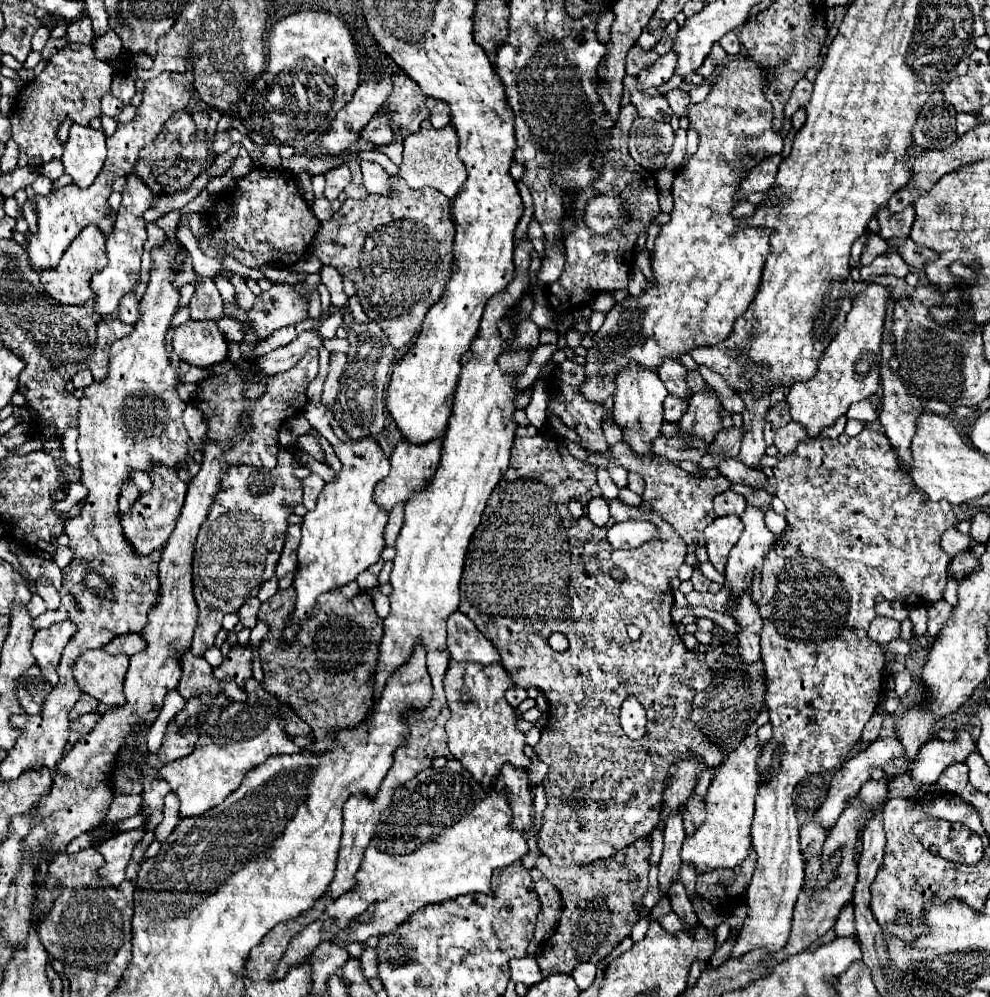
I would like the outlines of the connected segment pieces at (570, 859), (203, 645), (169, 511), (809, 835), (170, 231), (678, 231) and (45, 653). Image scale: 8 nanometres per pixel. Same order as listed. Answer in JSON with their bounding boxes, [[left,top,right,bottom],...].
[[459,433,713,867],[191,559,247,657],[119,465,187,555],[799,823,829,863],[157,211,181,245],[579,59,783,403],[31,620,75,687]]

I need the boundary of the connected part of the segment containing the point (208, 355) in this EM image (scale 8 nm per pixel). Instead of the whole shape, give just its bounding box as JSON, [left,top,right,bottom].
[171,321,227,367]

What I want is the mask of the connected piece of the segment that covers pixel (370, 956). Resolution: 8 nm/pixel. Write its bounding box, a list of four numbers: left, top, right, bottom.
[359,949,377,979]

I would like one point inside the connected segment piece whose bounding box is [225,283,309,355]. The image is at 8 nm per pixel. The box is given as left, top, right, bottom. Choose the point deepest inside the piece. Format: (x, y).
(282, 305)

